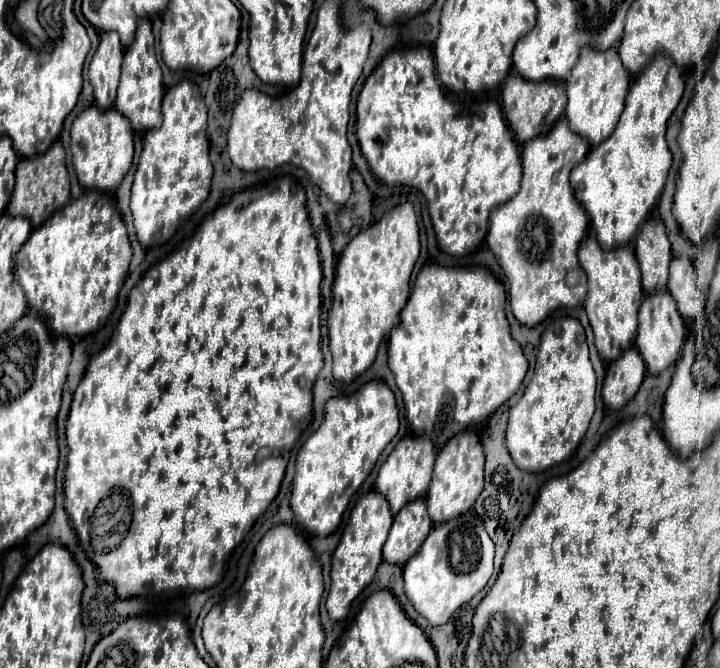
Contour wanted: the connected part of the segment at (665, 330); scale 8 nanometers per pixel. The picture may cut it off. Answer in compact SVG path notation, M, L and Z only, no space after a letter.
M656 292L652 296L646 294L640 310L638 310L638 336L636 336L636 348L640 356L646 362L648 374L658 374L672 366L678 360L680 348L684 344L686 336L686 326L684 318L680 316L676 302L672 300L670 292Z

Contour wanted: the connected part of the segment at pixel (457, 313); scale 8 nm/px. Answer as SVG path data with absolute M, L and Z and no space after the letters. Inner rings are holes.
M430 262L420 270L412 296L400 314L400 324L390 332L388 366L402 392L406 418L412 430L416 434L426 432L436 448L464 428L486 424L488 416L518 392L526 376L528 362L510 334L504 304L504 286L488 268L446 268Z

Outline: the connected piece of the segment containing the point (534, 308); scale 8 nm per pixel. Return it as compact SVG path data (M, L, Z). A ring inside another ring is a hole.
M564 116L548 134L524 144L522 150L522 186L520 192L500 204L490 214L488 246L498 258L506 278L510 280L510 308L520 324L534 326L556 308L574 308L586 296L586 284L570 286L566 274L578 264L576 250L588 228L584 206L578 204L568 176L572 166L588 154L588 140L568 128ZM566 150L574 152L574 160L564 160Z

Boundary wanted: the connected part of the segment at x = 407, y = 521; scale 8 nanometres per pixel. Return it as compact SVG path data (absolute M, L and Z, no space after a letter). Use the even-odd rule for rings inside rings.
M424 498L408 502L396 516L388 540L384 544L384 560L392 564L406 564L414 556L432 530L434 522L426 512Z

